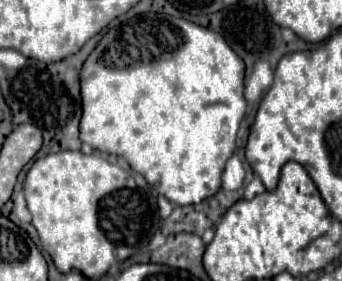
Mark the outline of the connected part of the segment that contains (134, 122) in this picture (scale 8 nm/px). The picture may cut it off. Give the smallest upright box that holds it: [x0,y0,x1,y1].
[81,14,247,206]

